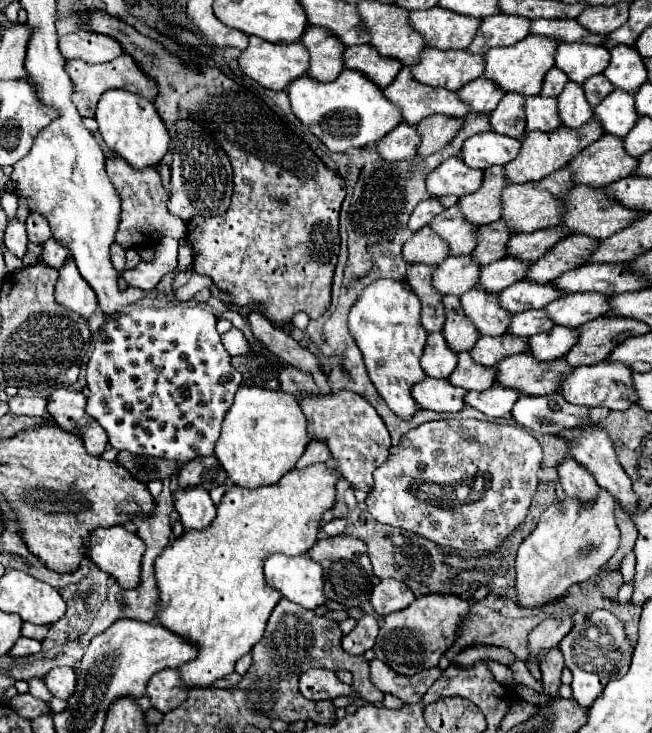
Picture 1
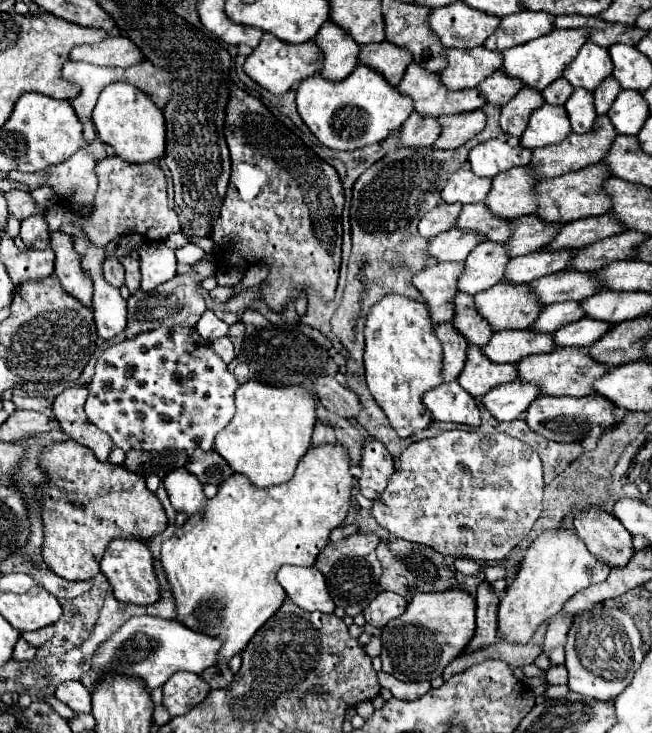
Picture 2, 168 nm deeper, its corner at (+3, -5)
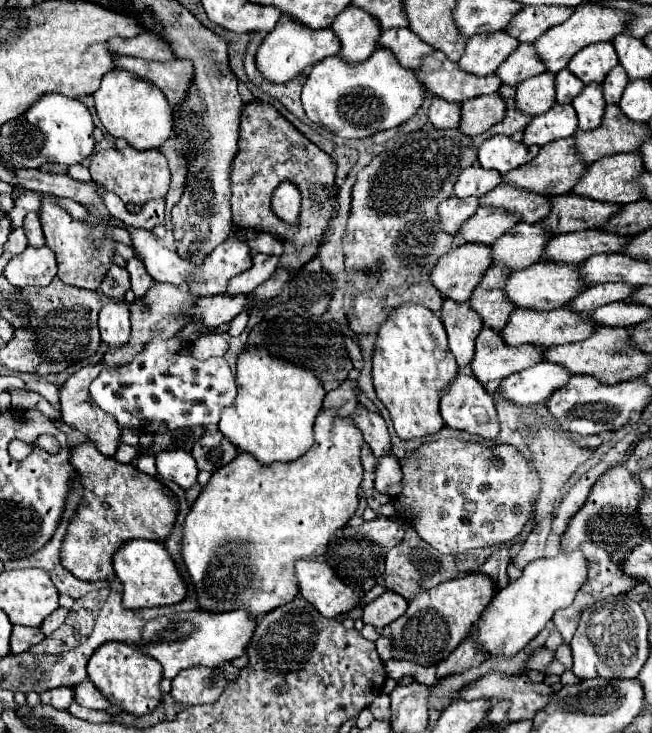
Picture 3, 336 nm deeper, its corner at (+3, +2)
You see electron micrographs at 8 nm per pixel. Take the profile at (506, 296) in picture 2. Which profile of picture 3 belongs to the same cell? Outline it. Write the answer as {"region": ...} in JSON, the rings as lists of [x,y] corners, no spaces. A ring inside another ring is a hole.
{"region":[[[537,262],[531,264],[529,268],[509,274],[503,290],[515,308],[527,308],[539,312],[539,310],[561,308],[563,302],[575,298],[575,294],[579,294],[579,290],[585,290],[585,286],[579,286],[579,282],[575,282],[573,266],[547,266],[547,262]]]}

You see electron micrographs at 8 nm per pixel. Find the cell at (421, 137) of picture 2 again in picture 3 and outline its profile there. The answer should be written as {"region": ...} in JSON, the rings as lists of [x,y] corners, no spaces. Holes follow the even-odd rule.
{"region":[[[433,98],[427,110],[429,122],[437,130],[447,130],[447,128],[457,128],[459,126],[459,104],[449,104],[443,102],[441,98]]]}

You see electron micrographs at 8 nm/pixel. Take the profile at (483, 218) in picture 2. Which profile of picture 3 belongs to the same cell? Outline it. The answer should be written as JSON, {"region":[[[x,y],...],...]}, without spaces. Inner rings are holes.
{"region":[[[499,184],[495,190],[479,198],[479,206],[501,208],[519,216],[519,222],[535,224],[543,214],[547,214],[549,198],[539,198],[539,194],[523,194],[521,190],[511,190],[511,186]]]}

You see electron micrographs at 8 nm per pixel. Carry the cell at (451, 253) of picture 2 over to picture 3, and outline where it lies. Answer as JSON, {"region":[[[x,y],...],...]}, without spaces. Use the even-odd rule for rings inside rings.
{"region":[[[477,208],[477,212],[459,228],[455,238],[465,244],[491,244],[511,226],[515,226],[515,218],[511,218],[511,214],[503,214],[503,210]]]}

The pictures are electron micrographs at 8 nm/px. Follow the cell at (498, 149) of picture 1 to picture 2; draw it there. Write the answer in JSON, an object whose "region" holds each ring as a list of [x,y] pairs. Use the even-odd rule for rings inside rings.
{"region":[[[489,139],[479,143],[469,153],[469,163],[475,175],[495,177],[501,171],[529,165],[533,151],[523,149],[521,145],[511,147],[505,139]]]}

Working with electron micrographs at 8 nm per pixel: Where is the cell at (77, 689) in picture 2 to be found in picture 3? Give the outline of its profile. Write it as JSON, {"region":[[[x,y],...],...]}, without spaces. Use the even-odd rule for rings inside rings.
{"region":[[[85,680],[85,682],[79,682],[77,686],[73,686],[73,694],[75,694],[75,702],[79,706],[95,708],[95,710],[105,710],[109,706],[109,702],[103,696],[99,696],[99,690],[93,686],[91,680]]]}

